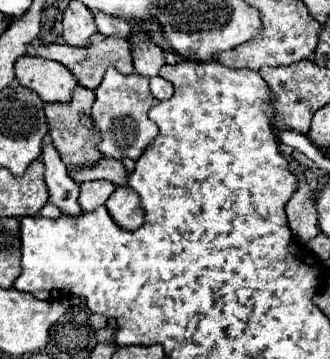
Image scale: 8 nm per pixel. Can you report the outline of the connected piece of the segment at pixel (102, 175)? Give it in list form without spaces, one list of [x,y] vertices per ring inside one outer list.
[[[103,159],[101,163],[97,163],[95,167],[83,167],[79,171],[73,171],[71,173],[73,181],[75,183],[85,183],[85,181],[95,181],[95,179],[107,179],[115,185],[127,185],[127,169],[123,165],[123,161],[119,159]]]

